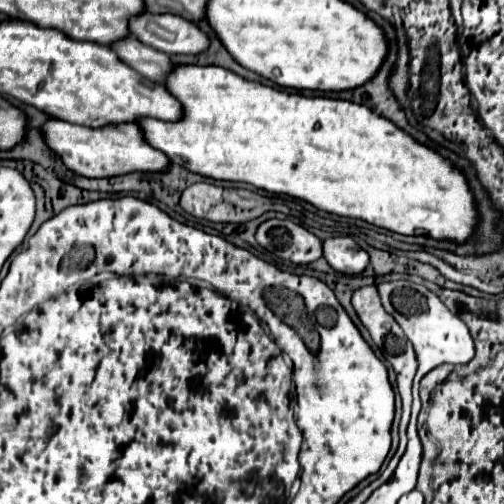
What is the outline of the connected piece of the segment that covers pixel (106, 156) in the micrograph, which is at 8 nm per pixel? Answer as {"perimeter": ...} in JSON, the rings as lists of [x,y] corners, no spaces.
{"perimeter":[[[52,119],[44,125],[44,137],[48,147],[58,153],[68,169],[82,177],[100,179],[100,177],[118,177],[126,173],[164,173],[170,165],[170,159],[150,147],[144,139],[144,133],[136,123],[122,123],[122,125],[106,125],[106,127],[80,127],[60,119]]]}

